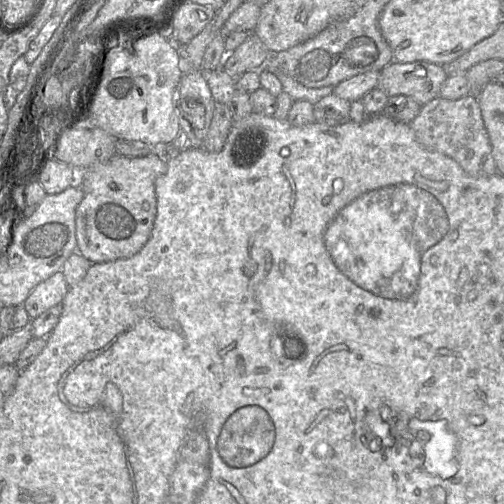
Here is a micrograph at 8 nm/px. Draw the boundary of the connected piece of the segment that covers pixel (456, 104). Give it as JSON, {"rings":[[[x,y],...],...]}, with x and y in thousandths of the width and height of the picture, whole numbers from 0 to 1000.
{"rings":[[[925,188],[903,198],[865,192],[835,210],[831,226],[812,244],[812,250],[835,288],[895,312],[927,345],[935,349],[974,349],[988,343],[946,190]]]}

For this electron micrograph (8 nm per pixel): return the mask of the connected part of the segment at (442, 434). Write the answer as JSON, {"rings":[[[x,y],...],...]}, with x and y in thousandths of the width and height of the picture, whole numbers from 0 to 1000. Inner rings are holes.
{"rings":[[[843,835],[847,877],[841,891],[841,931],[879,950],[891,950],[909,935],[909,871],[881,835]]]}

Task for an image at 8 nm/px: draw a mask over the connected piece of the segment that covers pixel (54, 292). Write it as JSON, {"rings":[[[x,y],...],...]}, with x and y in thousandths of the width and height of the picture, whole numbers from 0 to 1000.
{"rings":[[[113,540],[79,560],[46,601],[62,633],[73,631],[97,611],[121,603],[137,575],[125,540]]]}

